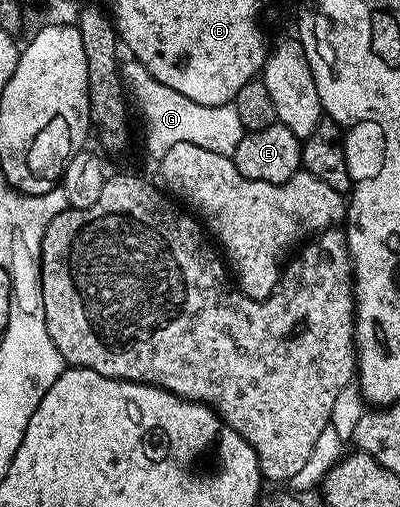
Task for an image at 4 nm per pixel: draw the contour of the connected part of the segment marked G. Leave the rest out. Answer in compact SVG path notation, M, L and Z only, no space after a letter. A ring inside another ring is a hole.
M128 56L120 60L119 75L130 100L134 104L136 101L143 112L143 123L147 127L147 149L152 153L152 158L163 157L165 151L177 143L197 143L197 147L205 147L205 151L217 151L217 155L226 157L231 157L237 151L237 143L241 143L245 130L234 104L193 103L193 99L185 99L185 95L173 91L173 87L165 87L165 83L153 79L153 75L149 75L147 68L136 57Z

